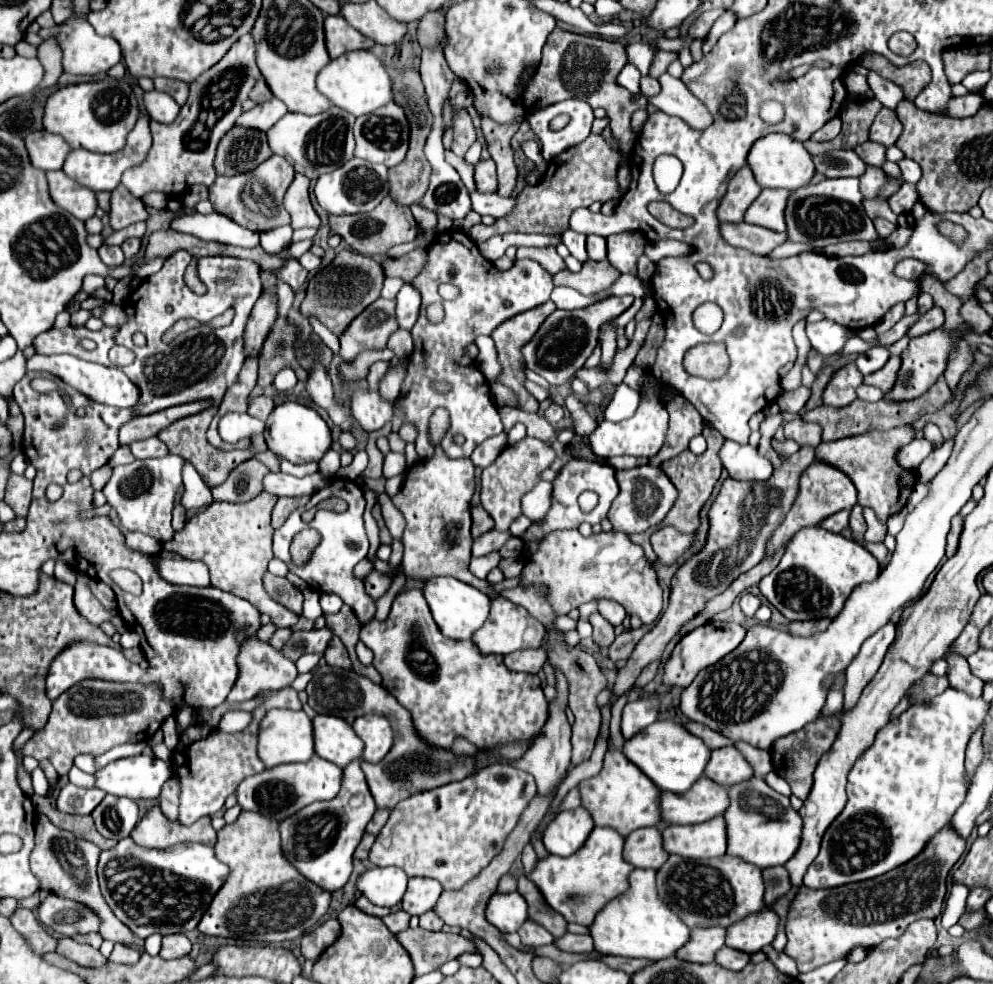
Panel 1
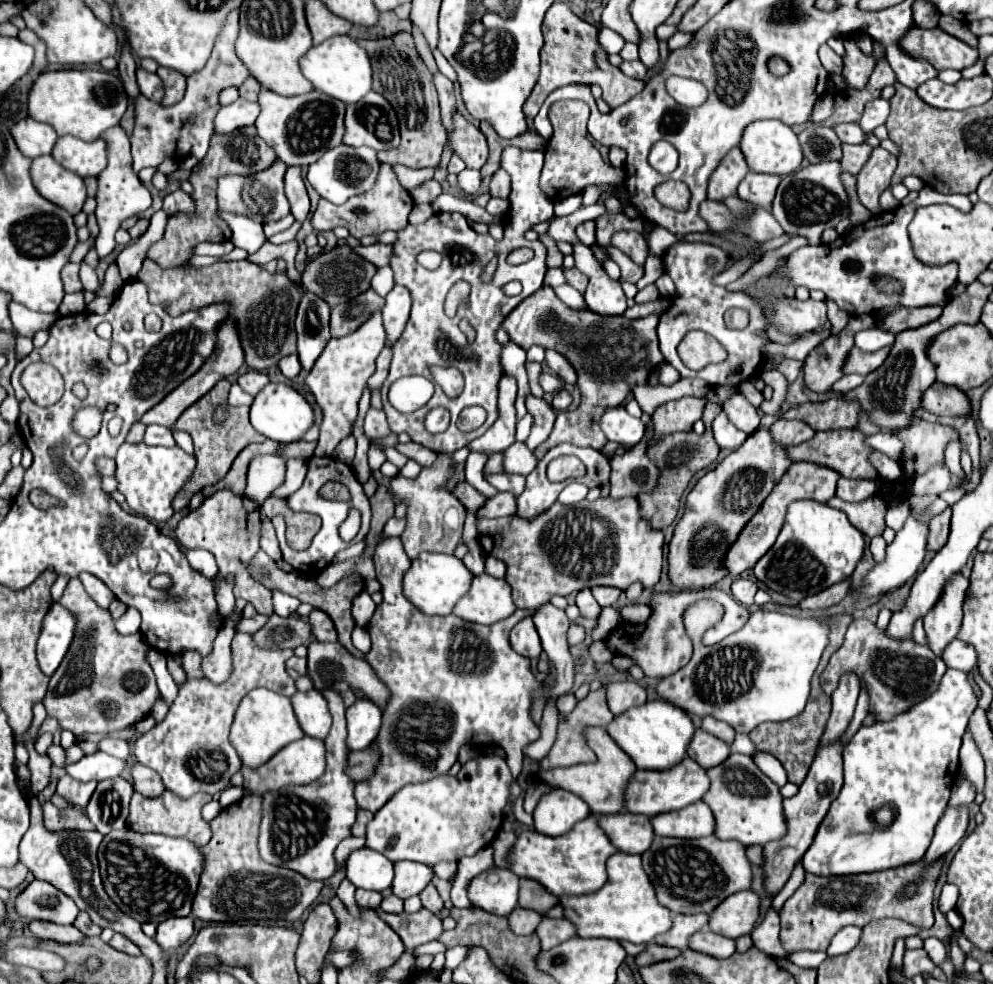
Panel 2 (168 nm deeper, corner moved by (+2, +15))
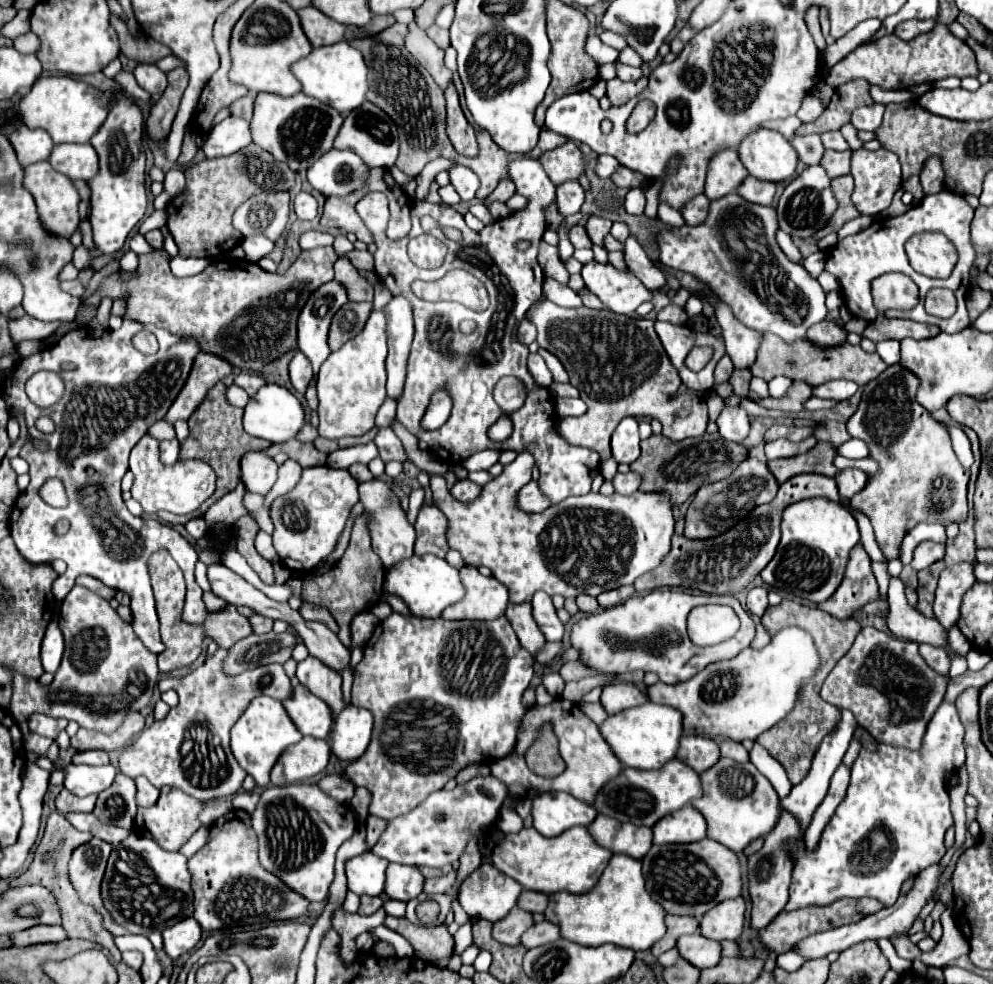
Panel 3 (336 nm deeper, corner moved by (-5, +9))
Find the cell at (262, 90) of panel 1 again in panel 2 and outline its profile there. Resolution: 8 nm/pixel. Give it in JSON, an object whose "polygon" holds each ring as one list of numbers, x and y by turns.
{"polygon":[[248,77,246,81,244,81,244,85,240,85,238,87,238,91,240,91,240,97,244,97,244,99,250,99,250,101,256,101,258,99,258,93,260,93,260,85,256,83,256,79,254,77]]}

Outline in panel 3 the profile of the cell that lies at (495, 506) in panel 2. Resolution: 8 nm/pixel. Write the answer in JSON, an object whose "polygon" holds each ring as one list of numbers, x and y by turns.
{"polygon":[[531,481,521,489,517,505,519,505,519,509,523,509,527,513,541,513,551,505,551,501,547,501,543,491,539,491,539,483]]}

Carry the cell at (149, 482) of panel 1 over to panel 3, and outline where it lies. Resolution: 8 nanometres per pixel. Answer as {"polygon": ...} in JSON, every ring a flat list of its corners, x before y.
{"polygon":[[143,435,143,439,133,447,129,457,129,471,135,475,131,495,141,503,145,515,151,517,157,511,169,511,177,515,193,513,215,491,215,471,205,461,189,459,177,461,173,465,163,465,159,461,159,441,151,435]]}

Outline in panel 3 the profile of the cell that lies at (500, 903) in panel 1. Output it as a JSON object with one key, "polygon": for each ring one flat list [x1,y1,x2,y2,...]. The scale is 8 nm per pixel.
{"polygon":[[483,863,459,883,457,899,471,919,487,919,493,923,503,919,503,915,517,905,521,891,523,887,519,887,515,879]]}

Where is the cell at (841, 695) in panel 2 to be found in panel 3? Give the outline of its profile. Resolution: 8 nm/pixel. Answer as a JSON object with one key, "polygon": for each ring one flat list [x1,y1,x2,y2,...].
{"polygon":[[841,711,841,721,839,721,837,729,821,741,821,745,819,745,819,749,817,749,817,753,815,753,815,757,813,757,813,761,811,761,811,769,809,769,809,773,805,775,805,779,791,789,789,797,781,799,783,809,785,809,785,811,791,811,791,813,797,817,797,821,799,821,799,825,801,825,801,833,807,831,807,827,809,827,809,823,811,823,811,819,813,819,815,809,817,809,817,807,821,805,821,801,825,799,827,789,829,789,831,775,833,775,835,769,841,765,841,759,843,759,843,755,845,755,845,751,847,751,847,747,849,747,849,743,851,743,851,739,853,739,855,727,857,727,857,723,855,723,853,713,851,713,851,711]]}

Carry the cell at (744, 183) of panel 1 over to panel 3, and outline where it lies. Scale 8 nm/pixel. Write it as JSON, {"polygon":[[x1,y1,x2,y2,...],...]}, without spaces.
{"polygon":[[727,149,719,151,715,159,709,161,707,167,707,179,705,179,705,195,709,199,725,197,741,185,741,181,747,177,747,169,739,161,737,151]]}

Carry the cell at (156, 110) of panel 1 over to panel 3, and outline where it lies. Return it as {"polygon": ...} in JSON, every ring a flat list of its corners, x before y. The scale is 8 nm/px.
{"polygon":[[139,63,133,69,133,75,139,83,139,87,143,87,147,93,163,93,167,87,167,75,157,67,157,65,147,65,147,63]]}

